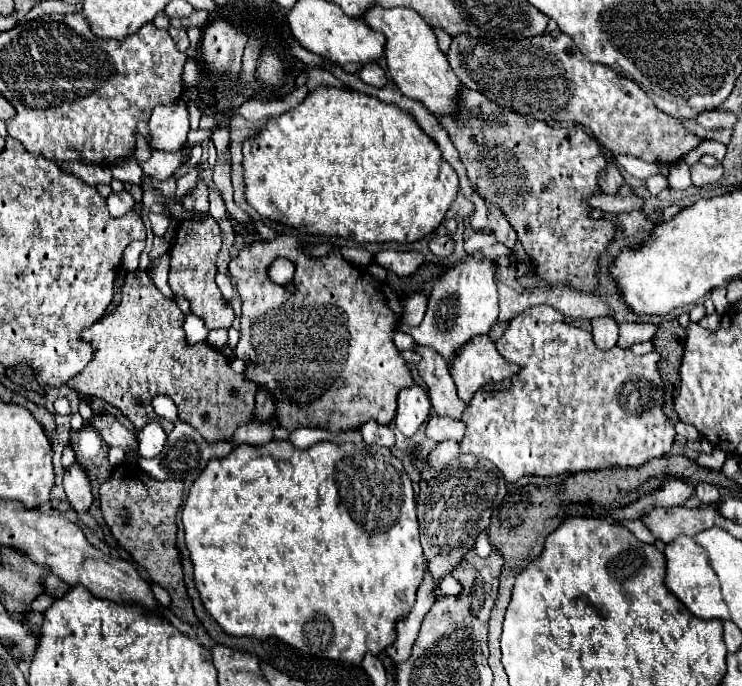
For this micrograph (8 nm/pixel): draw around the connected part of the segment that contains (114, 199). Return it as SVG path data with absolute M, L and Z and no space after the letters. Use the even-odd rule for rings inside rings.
M122 190L122 192L118 192L118 194L112 192L112 194L108 196L108 210L110 210L112 216L122 216L122 214L130 212L134 204L136 204L136 202L134 202L132 194L126 192L126 190Z

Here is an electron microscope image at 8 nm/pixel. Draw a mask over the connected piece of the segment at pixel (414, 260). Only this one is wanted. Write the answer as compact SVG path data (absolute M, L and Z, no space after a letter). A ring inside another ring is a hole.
M382 250L376 256L376 262L384 266L390 272L396 272L398 276L410 276L416 272L416 268L424 262L422 252L398 252L398 250Z

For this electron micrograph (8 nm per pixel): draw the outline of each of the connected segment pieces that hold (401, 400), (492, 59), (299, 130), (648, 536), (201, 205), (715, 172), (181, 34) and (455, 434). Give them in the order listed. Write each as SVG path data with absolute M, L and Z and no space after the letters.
M410 386L410 388L402 388L400 394L398 394L398 408L396 408L396 418L394 418L394 424L396 428L412 438L420 424L428 418L430 414L430 398L428 394L418 386Z
M462 32L452 36L448 62L464 86L470 86L472 90L486 94L486 98L490 98L492 102L498 102L504 108L510 108L518 114L530 114L538 120L576 122L588 126L594 132L596 140L614 154L630 154L646 162L674 164L682 154L694 150L704 140L700 136L686 132L678 118L670 118L662 114L638 84L634 84L628 78L622 78L616 70L612 70L606 64L590 62L576 48L574 40L566 34L560 34L558 38L552 38L550 34L542 34L522 40L506 40L506 38L480 40Z
M318 86L292 110L280 114L278 118L270 118L264 128L244 142L244 180L246 180L246 198L252 204L252 208L262 216L276 222L282 222L286 226L292 226L300 232L308 234L324 234L324 236L342 236L352 238L356 242L416 242L428 234L432 234L444 220L446 212L450 210L452 202L458 196L458 176L454 168L446 162L442 152L438 150L438 144L430 140L430 136L418 126L410 114L402 112L394 104L382 104L378 98L346 90L346 88L332 88L332 86Z
M638 520L638 522L624 522L624 526L630 528L630 532L632 532L638 540L644 540L644 542L654 542L654 540L656 540L654 534L652 534L652 530L650 530L642 520Z
M198 180L198 186L182 198L182 206L194 214L206 214L208 212L208 188L206 188L206 184Z
M698 162L698 164L694 164L694 166L690 166L690 174L692 174L692 184L694 186L706 186L706 184L712 184L712 182L718 182L720 180L720 176L722 176L722 166L718 164L718 166L714 166L714 168L710 168L710 166L704 166L702 162Z
M168 28L168 32L170 32L170 36L174 38L178 50L186 52L186 50L188 50L188 34L186 34L186 30L184 30L184 28Z
M432 416L426 424L426 436L434 442L456 440L460 442L466 436L466 424L462 420L454 420L448 416Z

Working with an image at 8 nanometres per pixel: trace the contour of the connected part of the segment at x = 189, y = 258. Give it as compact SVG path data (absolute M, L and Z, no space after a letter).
M206 216L200 222L184 220L179 224L177 230L176 240L172 244L172 250L170 250L168 284L170 284L172 292L184 296L192 306L192 314L200 316L210 330L212 328L226 328L228 330L232 320L234 320L234 310L224 302L215 282L216 262L222 246L217 221L212 216Z

